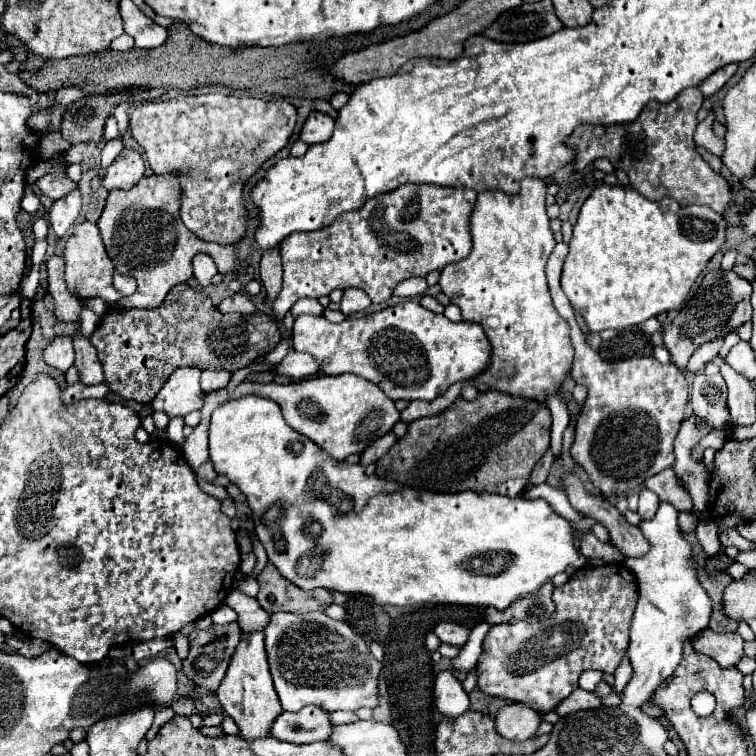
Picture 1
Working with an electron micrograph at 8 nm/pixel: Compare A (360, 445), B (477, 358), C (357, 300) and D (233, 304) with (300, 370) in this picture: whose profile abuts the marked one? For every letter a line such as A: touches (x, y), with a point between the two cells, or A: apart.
A: touches (305, 377)
B: touches (311, 357)
C: apart
D: apart

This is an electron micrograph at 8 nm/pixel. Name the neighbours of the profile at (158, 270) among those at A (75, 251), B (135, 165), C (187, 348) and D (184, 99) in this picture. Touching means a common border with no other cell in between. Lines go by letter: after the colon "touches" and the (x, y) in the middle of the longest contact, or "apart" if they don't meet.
A: touches (105, 248)
B: touches (126, 189)
C: touches (149, 308)
D: touches (180, 213)

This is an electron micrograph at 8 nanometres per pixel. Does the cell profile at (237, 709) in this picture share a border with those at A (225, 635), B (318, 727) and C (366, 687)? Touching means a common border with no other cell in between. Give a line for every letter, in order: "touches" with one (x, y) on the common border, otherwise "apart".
A: touches (229, 662)
B: touches (272, 723)
C: touches (270, 673)

